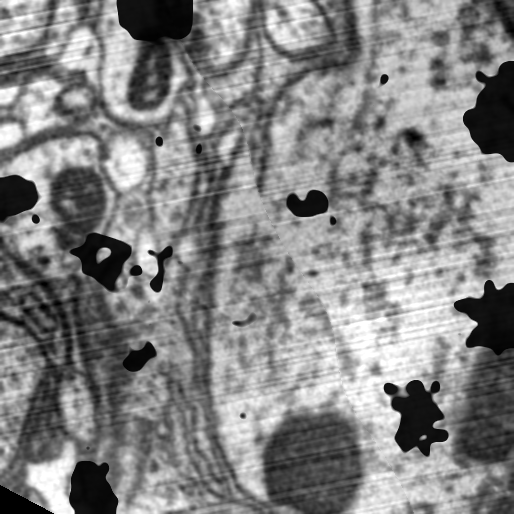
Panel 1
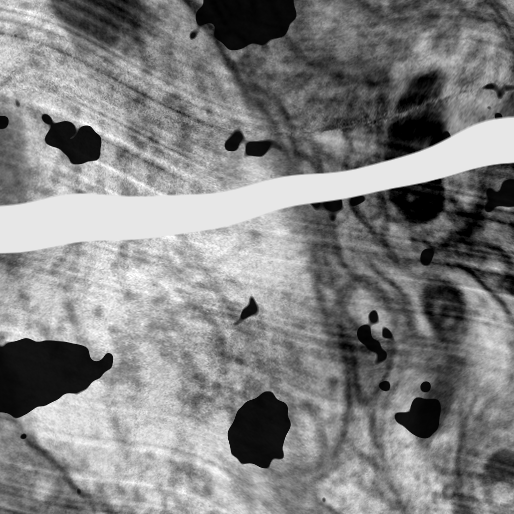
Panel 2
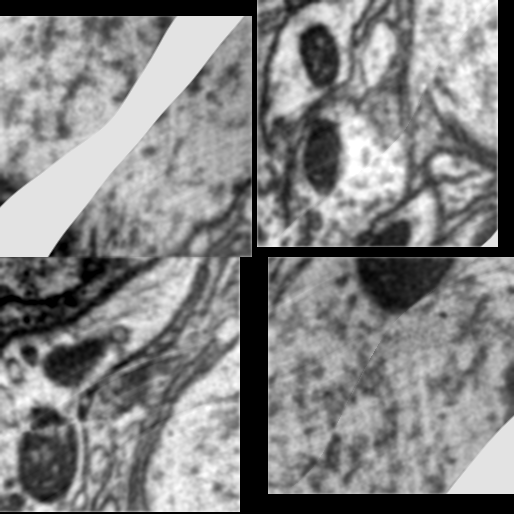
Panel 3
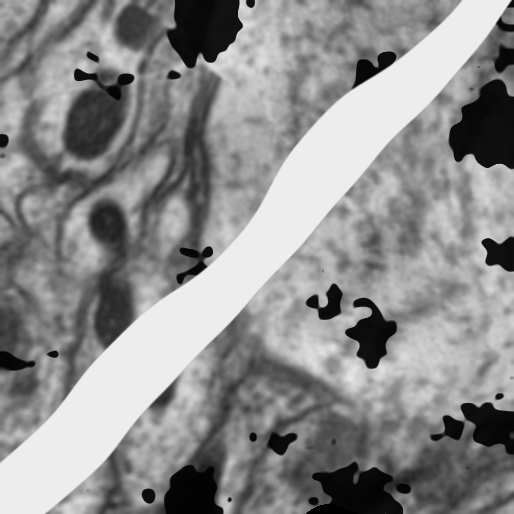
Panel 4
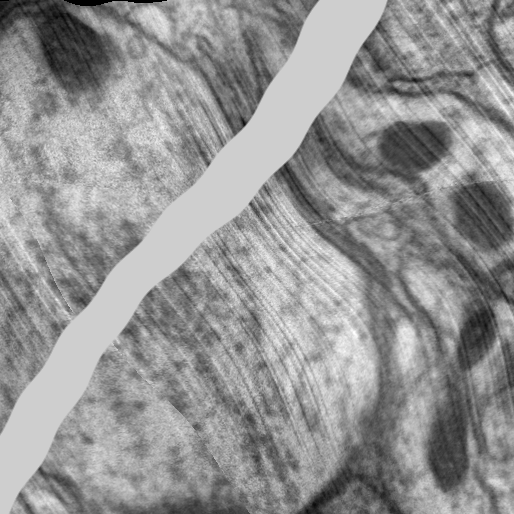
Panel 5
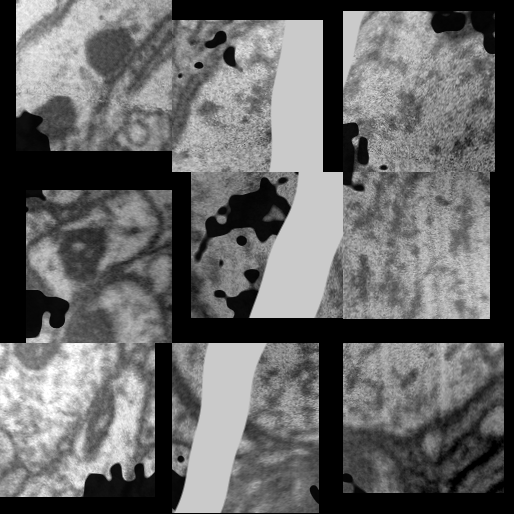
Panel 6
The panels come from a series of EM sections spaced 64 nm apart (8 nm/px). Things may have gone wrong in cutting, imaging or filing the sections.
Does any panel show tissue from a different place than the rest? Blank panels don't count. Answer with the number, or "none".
none

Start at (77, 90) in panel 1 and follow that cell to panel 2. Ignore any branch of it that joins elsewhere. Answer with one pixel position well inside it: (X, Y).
(485, 262)

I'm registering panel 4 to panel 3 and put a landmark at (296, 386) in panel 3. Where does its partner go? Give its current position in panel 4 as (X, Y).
(278, 14)

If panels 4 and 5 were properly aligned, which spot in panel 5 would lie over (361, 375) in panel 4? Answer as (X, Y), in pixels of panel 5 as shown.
(273, 499)

